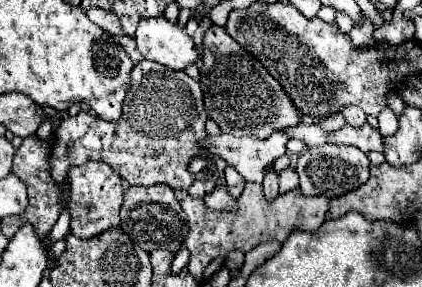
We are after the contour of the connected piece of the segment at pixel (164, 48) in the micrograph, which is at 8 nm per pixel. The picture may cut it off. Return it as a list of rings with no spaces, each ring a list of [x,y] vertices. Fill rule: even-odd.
[[[143,18],[135,32],[139,52],[153,62],[185,70],[197,60],[197,48],[185,28],[159,18]]]

